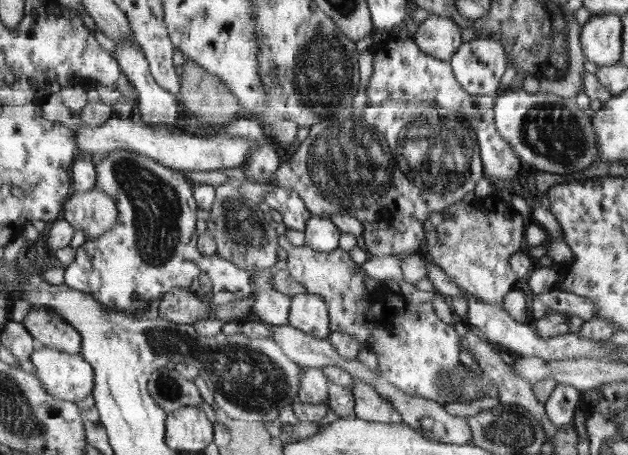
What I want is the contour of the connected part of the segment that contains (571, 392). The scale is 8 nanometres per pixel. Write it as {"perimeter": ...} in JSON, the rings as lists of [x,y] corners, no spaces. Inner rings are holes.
{"perimeter":[[[560,383],[552,391],[545,413],[556,428],[561,428],[563,425],[572,424],[577,405],[584,400],[586,397],[577,386]]]}

